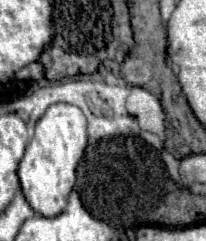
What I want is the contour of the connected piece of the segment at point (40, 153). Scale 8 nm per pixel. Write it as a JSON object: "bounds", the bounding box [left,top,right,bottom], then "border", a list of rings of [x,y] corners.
{"bounds":[18,104,86,216],"border":[[[52,104],[36,122],[36,132],[26,146],[24,158],[18,166],[18,178],[28,204],[42,216],[58,216],[68,202],[68,194],[76,182],[76,166],[84,154],[86,116],[78,106]]]}

